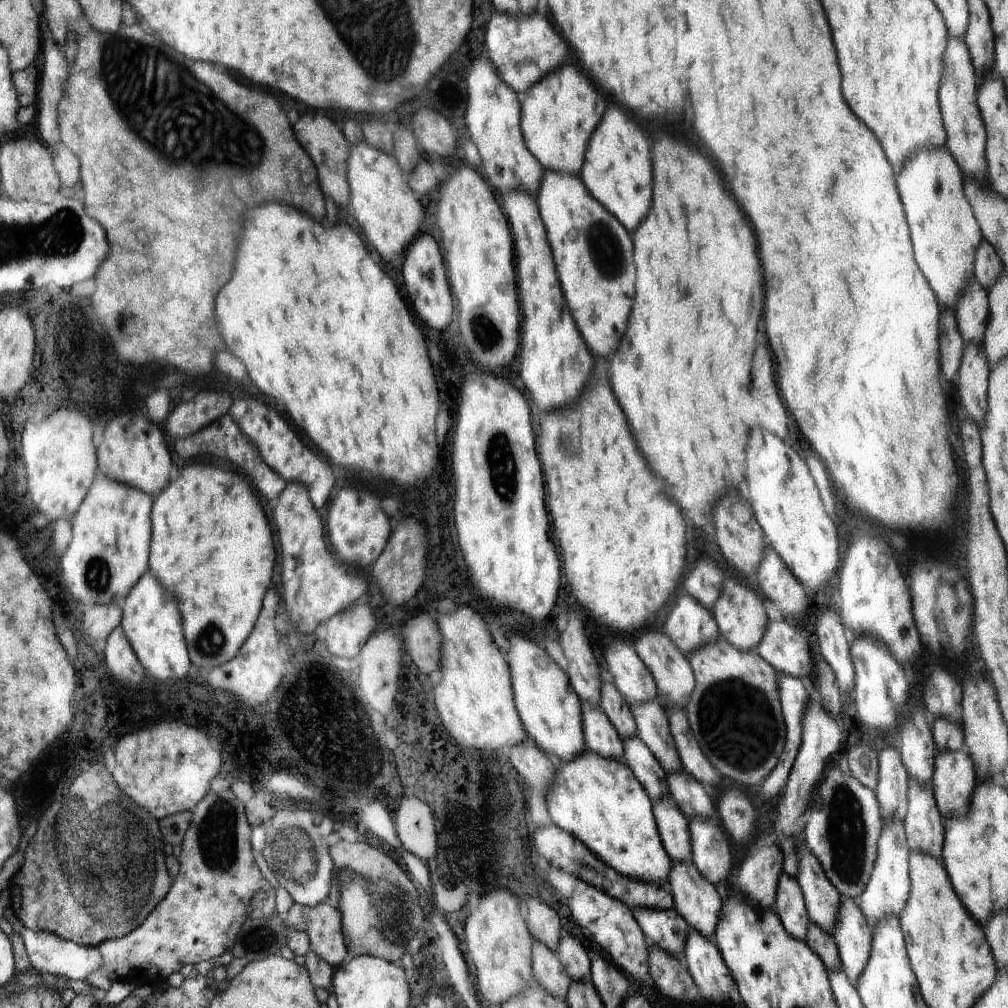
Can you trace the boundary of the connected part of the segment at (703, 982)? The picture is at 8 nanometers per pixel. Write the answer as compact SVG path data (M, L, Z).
M689 928L686 942L684 965L692 975L702 998L716 1007L724 1002L731 1004L730 988L733 976L724 964L714 940L707 939Z

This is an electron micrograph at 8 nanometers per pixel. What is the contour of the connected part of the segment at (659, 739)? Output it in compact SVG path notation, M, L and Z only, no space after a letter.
M658 698L643 705L631 706L631 713L637 726L637 735L658 759L667 773L682 770L681 760L671 735L665 708Z

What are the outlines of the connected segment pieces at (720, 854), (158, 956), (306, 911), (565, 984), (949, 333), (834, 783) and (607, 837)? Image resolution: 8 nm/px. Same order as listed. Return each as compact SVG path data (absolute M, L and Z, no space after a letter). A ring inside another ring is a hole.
M696 818L688 819L688 822L694 866L710 884L721 889L724 886L724 878L732 868L729 838L724 834L724 828L717 819Z
M232 790L212 792L190 810L192 818L184 835L179 856L179 874L173 880L169 893L156 905L147 916L147 920L126 937L109 939L96 948L104 957L104 970L114 972L116 976L144 976L148 984L161 983L174 972L180 972L185 964L198 964L202 960L211 960L233 950L237 934L244 921L248 919L268 918L278 914L275 907L275 888L262 878L256 868L250 848L250 828L245 813L245 805L240 802ZM263 890L266 899L258 908L250 908L254 895Z
M327 902L309 907L294 903L284 915L286 929L304 931L309 936L310 948L318 958L333 968L342 966L347 946L344 942L339 910Z
M534 938L531 955L533 982L564 1001L572 980L558 957Z
M954 310L952 314L944 312L940 316L940 366L948 378L958 372L964 347L965 342L956 328Z
M836 768L828 772L824 782L820 782L818 790L811 796L809 806L810 818L803 829L805 845L816 856L828 880L841 896L858 900L870 880L877 859L877 840L883 829L883 816L875 791L860 784L851 774L848 776Z
M588 748L575 761L562 764L546 798L548 814L556 826L582 841L606 866L618 874L659 887L667 886L673 861L665 851L654 818L651 798L624 762L605 759Z

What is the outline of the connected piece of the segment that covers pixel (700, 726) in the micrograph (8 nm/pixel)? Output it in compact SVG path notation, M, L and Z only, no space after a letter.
M718 637L718 640L711 645L703 646L702 649L698 649L694 653L688 655L689 663L691 664L693 675L695 676L695 687L692 691L684 711L686 713L692 734L696 738L698 746L701 748L703 755L711 762L711 765L718 771L724 778L730 778L738 784L748 784L748 786L754 786L758 782L762 782L770 772L772 768L778 764L778 758L785 747L785 740L787 739L786 727L784 717L781 711L781 702L779 699L779 674L777 670L756 652L741 651L735 646L732 646L724 637Z

